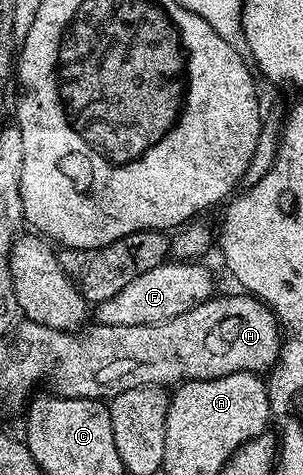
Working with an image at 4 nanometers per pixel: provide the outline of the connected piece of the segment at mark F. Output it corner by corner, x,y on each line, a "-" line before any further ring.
168,260
149,272
141,272
113,300
98,303
93,310
93,318
101,326
136,326
137,324
157,324
173,320
173,316
189,312
202,302
208,302
216,293
215,278
211,270
199,260

